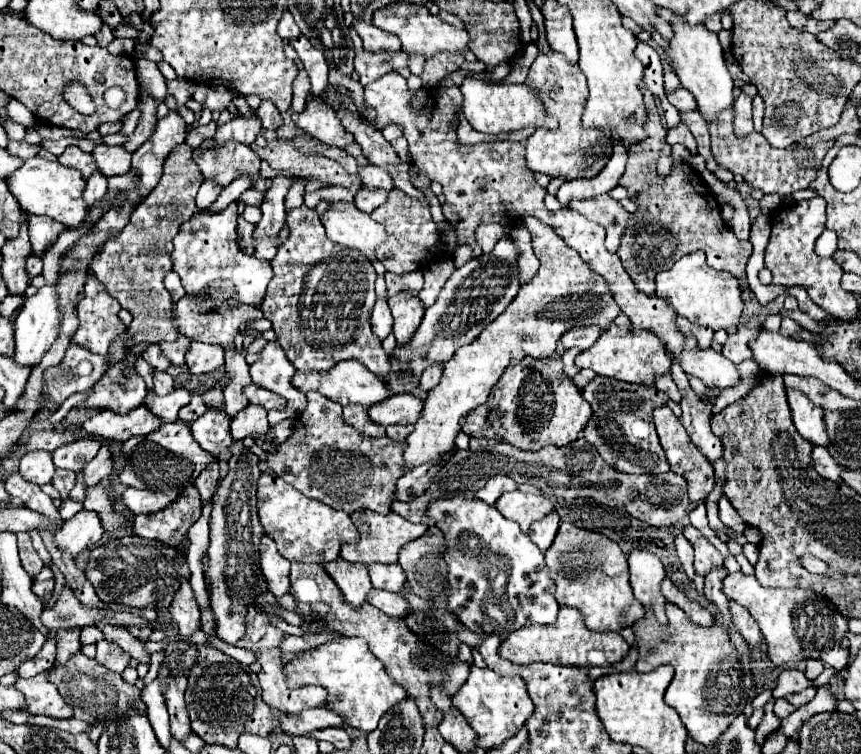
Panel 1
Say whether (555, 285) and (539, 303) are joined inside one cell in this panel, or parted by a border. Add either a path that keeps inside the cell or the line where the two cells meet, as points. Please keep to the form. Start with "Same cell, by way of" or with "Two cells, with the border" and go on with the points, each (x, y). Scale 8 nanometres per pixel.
Same cell, by way of (538, 296)

